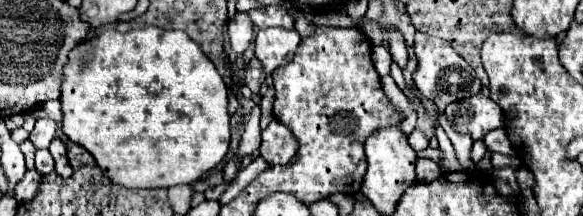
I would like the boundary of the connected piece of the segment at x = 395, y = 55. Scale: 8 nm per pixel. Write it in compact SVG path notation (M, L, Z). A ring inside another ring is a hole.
M388 30L388 50L392 54L392 60L400 64L400 68L406 66L408 54L406 54L406 44L404 44L404 36L398 30Z

